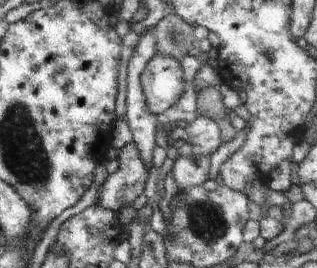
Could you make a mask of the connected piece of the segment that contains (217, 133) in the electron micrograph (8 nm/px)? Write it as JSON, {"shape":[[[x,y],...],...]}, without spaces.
{"shape":[[[199,117],[186,126],[188,139],[191,144],[192,154],[209,157],[215,153],[222,143],[222,131],[219,123],[209,117]]]}

